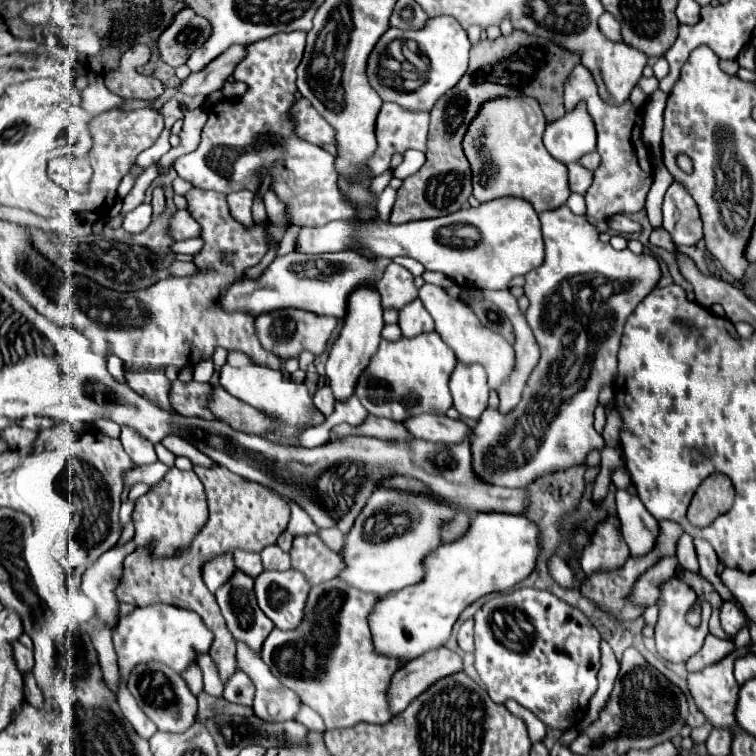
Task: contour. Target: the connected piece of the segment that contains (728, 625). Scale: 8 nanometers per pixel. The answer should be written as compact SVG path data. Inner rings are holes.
M724 600L722 606L720 606L720 622L722 622L722 628L730 636L736 636L736 632L742 626L746 626L746 618L742 616L742 612L730 600Z

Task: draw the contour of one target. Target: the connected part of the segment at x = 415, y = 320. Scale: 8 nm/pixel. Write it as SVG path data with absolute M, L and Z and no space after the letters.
M420 298L412 300L400 310L398 326L404 336L418 336L424 332L434 332L432 316L428 316L428 310L424 308L424 304L420 304Z

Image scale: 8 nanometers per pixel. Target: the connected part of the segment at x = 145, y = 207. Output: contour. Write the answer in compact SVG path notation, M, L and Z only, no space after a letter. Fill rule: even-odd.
M140 204L138 208L134 208L132 212L126 214L122 228L130 234L140 234L144 232L151 223L152 206L151 204Z

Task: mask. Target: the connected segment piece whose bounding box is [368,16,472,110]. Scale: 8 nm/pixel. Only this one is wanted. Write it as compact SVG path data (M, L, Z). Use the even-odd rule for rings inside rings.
M436 16L436 18L430 18L428 24L424 24L424 28L420 30L400 30L400 28L390 28L382 40L378 42L376 50L372 52L370 56L370 62L368 62L368 76L370 76L370 82L372 82L372 88L380 94L380 98L384 102L396 102L408 110L430 110L436 100L446 92L450 90L452 86L458 84L458 80L464 76L466 68L468 68L468 56L470 56L470 40L468 40L468 34L466 30L452 18L452 16ZM392 40L413 40L417 43L418 48L422 54L428 56L430 60L430 70L428 70L428 80L414 92L400 92L400 90L394 90L390 86L384 86L380 82L380 76L378 76L378 70L380 70L380 48L384 48L388 42Z

